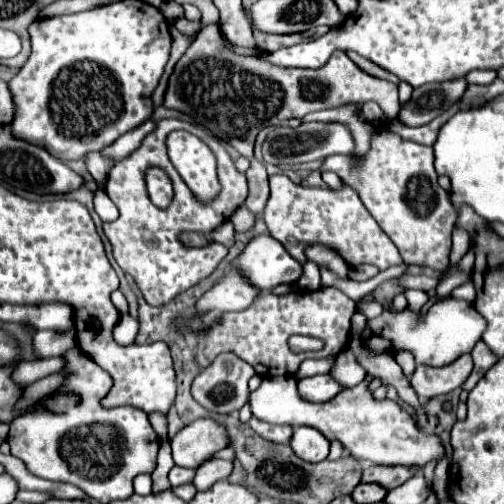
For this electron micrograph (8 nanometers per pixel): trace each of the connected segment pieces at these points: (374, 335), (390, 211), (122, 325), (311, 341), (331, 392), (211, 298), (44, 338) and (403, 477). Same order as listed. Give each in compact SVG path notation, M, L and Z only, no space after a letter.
M445 298L435 302L435 306L431 306L423 317L419 312L411 312L409 308L399 314L389 314L389 310L383 312L379 318L367 322L363 342L373 350L389 350L389 346L391 350L411 350L417 364L447 366L461 354L471 352L473 346L481 340L483 330L485 318L481 318L471 302Z
M379 130L373 134L371 150L363 156L361 166L349 166L349 156L331 156L321 170L333 170L341 180L355 186L365 208L397 246L405 264L433 268L437 272L449 266L451 232L457 210L447 192L437 184L431 146L421 146L387 130Z
M123 314L113 330L113 338L117 344L121 346L129 346L135 342L137 338L137 332L139 332L139 322L135 318L131 318L129 314Z
M293 336L293 352L317 352L321 348L323 348L323 342L319 338Z
M323 374L323 376L301 378L297 382L297 390L299 396L307 402L327 402L341 390L341 386L329 374Z
M227 272L221 282L217 282L209 292L205 292L197 304L195 304L195 314L197 316L207 316L207 314L217 314L217 312L231 312L231 310L245 310L253 298L259 294L257 288L249 286L245 278L239 272Z
M39 330L33 336L33 350L37 358L55 358L65 354L69 348L75 346L75 332L57 334L51 330Z
M367 464L363 468L361 482L379 484L385 490L393 490L399 484L407 482L415 472L417 472L417 468L405 468L405 466L373 466L373 464Z

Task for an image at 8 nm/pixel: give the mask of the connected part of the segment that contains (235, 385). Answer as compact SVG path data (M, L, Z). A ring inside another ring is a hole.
M219 354L211 366L199 372L191 386L191 394L205 410L215 414L231 414L241 410L249 402L247 382L251 380L251 376L255 376L255 370L247 366L247 362L235 358L235 354Z

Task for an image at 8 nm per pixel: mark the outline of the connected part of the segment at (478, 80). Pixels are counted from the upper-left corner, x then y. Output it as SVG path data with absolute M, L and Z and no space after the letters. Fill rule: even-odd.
M475 70L465 76L467 84L489 84L495 78L497 78L497 72L493 72L493 70Z

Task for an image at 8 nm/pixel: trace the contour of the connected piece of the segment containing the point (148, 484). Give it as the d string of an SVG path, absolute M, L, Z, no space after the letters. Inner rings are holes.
M141 474L133 481L134 493L146 496L152 492L152 478L150 474Z

